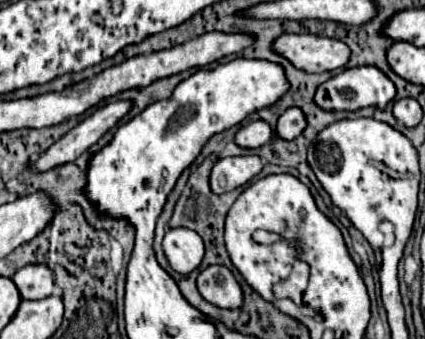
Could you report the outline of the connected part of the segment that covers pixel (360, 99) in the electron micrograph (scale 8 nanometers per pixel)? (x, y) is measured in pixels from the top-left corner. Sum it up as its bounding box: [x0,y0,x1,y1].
[315,65,397,111]

